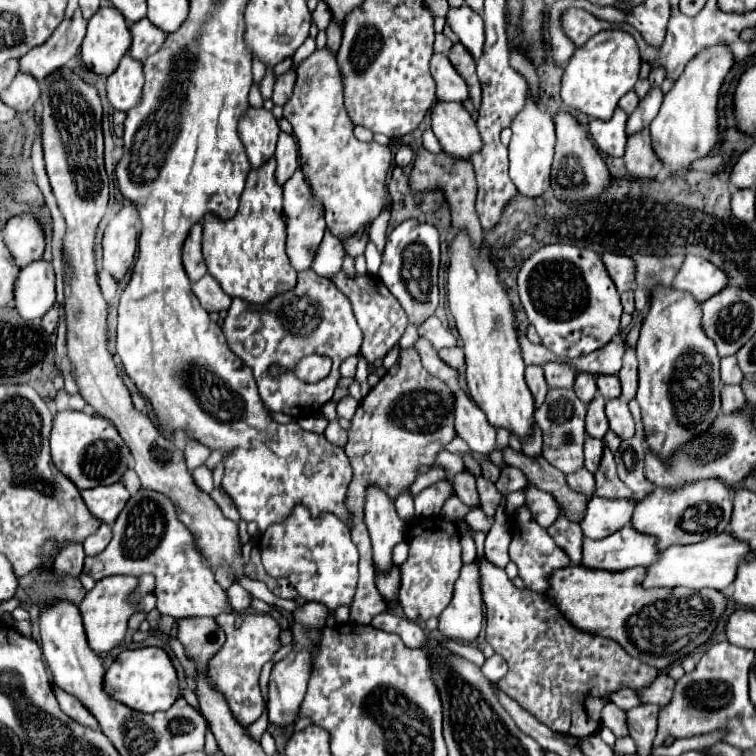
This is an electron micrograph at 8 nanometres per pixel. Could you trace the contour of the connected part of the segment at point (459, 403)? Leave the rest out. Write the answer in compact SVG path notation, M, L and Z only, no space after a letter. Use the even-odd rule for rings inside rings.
M462 389L454 391L454 427L472 451L488 455L496 447L496 429Z

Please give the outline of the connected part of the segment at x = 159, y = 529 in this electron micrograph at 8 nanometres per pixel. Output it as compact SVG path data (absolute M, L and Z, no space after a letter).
M140 489L128 499L122 515L114 523L114 537L98 557L88 557L84 571L96 581L108 575L154 575L156 577L156 609L174 619L186 617L214 617L220 613L234 613L228 607L224 589L216 583L208 559L194 545L192 531L178 519L174 503L148 489Z

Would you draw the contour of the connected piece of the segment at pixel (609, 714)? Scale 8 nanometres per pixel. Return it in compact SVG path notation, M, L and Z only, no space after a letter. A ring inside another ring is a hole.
M606 703L606 705L604 705L604 709L602 709L602 725L606 725L608 729L612 729L616 737L628 735L626 715L624 715L624 711L618 709L614 703Z

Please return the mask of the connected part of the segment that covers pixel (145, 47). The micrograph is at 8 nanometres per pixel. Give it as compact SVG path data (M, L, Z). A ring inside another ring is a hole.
M142 19L130 27L132 33L132 47L130 55L138 61L146 61L150 55L154 55L166 41L166 31L150 23L150 19Z

